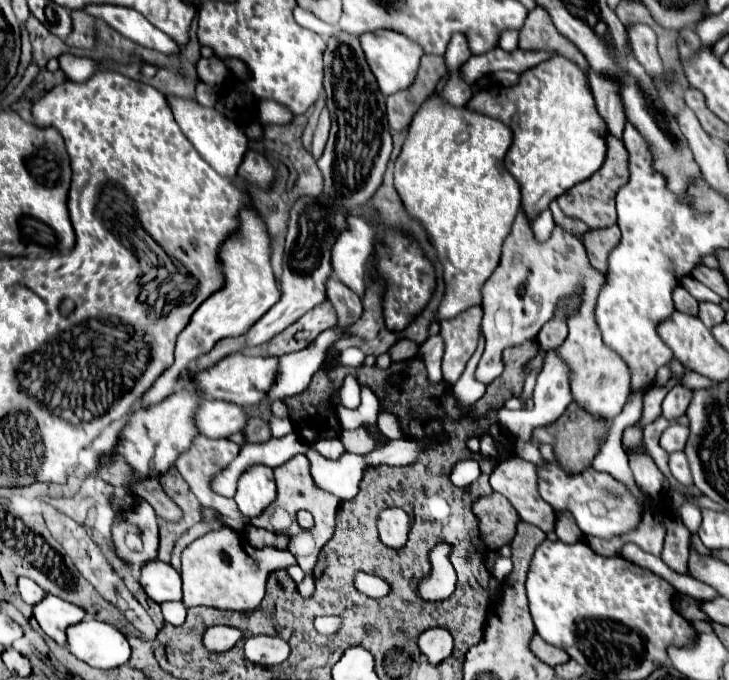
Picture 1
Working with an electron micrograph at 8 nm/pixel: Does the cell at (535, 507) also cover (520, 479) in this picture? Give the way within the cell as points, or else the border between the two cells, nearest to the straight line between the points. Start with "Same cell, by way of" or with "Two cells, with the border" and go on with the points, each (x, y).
Same cell, by way of (525, 493)

